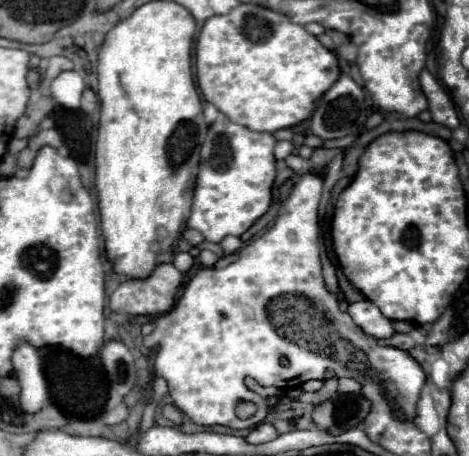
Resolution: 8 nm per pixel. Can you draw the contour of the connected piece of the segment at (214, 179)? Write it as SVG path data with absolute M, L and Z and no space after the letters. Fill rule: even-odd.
M219 113L201 149L201 169L195 181L187 227L197 229L207 241L219 243L227 235L243 235L263 213L267 213L275 181L275 143L277 139L271 133L251 131Z

